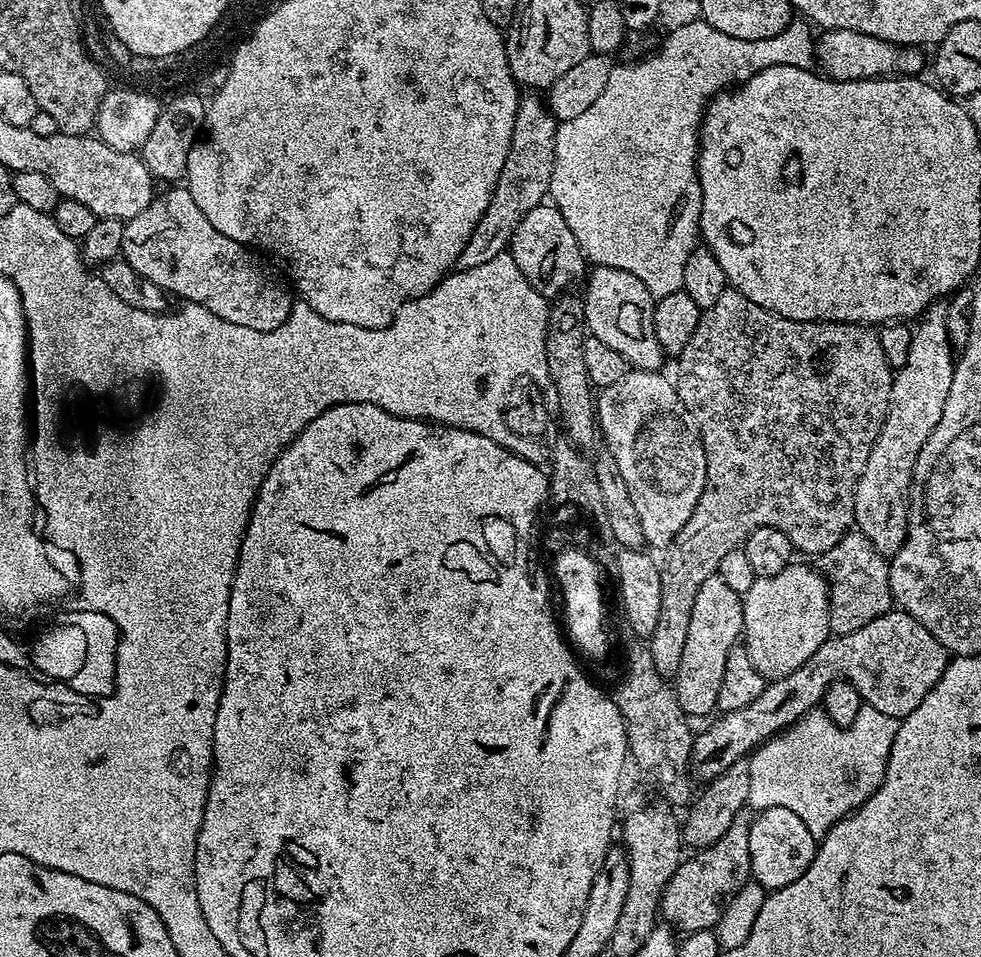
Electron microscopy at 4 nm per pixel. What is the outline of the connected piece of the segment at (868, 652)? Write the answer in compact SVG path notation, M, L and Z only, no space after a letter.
M899 610L882 614L882 618L874 618L874 622L866 622L866 626L862 626L862 630L854 630L854 634L829 635L828 639L822 642L822 646L818 646L816 653L802 666L798 666L798 670L794 670L794 674L765 683L762 694L758 694L758 698L754 698L750 706L717 715L711 721L713 724L701 736L699 733L693 739L690 771L697 781L711 782L718 778L718 774L734 766L734 762L745 759L765 740L772 739L777 732L784 731L789 724L796 723L806 713L813 711L823 701L826 690L835 680L847 680L850 686L854 686L854 690L858 690L861 701L867 707L882 710L882 714L897 718L909 716L914 710L918 710L918 706L922 706L922 698L926 698L926 694L934 690L949 659L948 649L942 646L942 642L938 642L938 638L934 638L934 634L930 634L930 630L926 630L926 626L922 626L922 622Z

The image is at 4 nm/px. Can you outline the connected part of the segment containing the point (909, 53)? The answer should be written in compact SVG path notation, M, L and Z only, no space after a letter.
M833 28L819 33L814 44L814 60L823 75L834 80L879 80L890 76L919 77L924 68L924 56L919 47L891 44L882 38L854 30Z

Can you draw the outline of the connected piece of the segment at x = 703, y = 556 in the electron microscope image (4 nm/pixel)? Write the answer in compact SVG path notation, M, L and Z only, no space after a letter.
M729 286L718 297L714 306L703 309L700 321L690 342L686 342L686 350L682 350L678 357L680 365L676 368L674 383L678 398L682 398L682 406L690 410L694 422L700 431L700 441L706 454L706 486L698 498L698 506L694 506L694 514L686 518L686 526L678 530L678 534L663 549L664 560L659 561L660 581L662 582L662 610L658 614L658 626L654 634L647 641L650 658L654 658L654 666L658 666L658 674L665 678L675 677L682 649L686 647L686 633L690 630L690 614L694 610L694 598L698 598L698 590L706 578L717 575L720 563L730 550L741 547L744 539L754 530L762 526L774 526L774 530L782 530L786 538L790 538L793 549L797 553L805 552L808 556L819 558L830 546L838 546L838 542L848 532L853 531L856 523L854 514L854 498L856 487L862 478L862 470L866 466L866 458L870 458L870 450L874 450L874 442L884 425L884 419L890 406L890 390L894 369L886 362L886 354L882 351L879 331L866 324L843 324L833 320L791 320L782 318L762 306L758 302L750 302L750 298Z

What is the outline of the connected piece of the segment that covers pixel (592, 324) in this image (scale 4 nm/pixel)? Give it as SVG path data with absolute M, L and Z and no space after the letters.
M596 264L583 281L584 327L587 335L598 338L610 346L622 358L626 358L629 369L637 372L660 372L666 357L662 346L658 346L658 334L654 334L654 310L656 300L646 286L634 274L618 270L614 266Z

